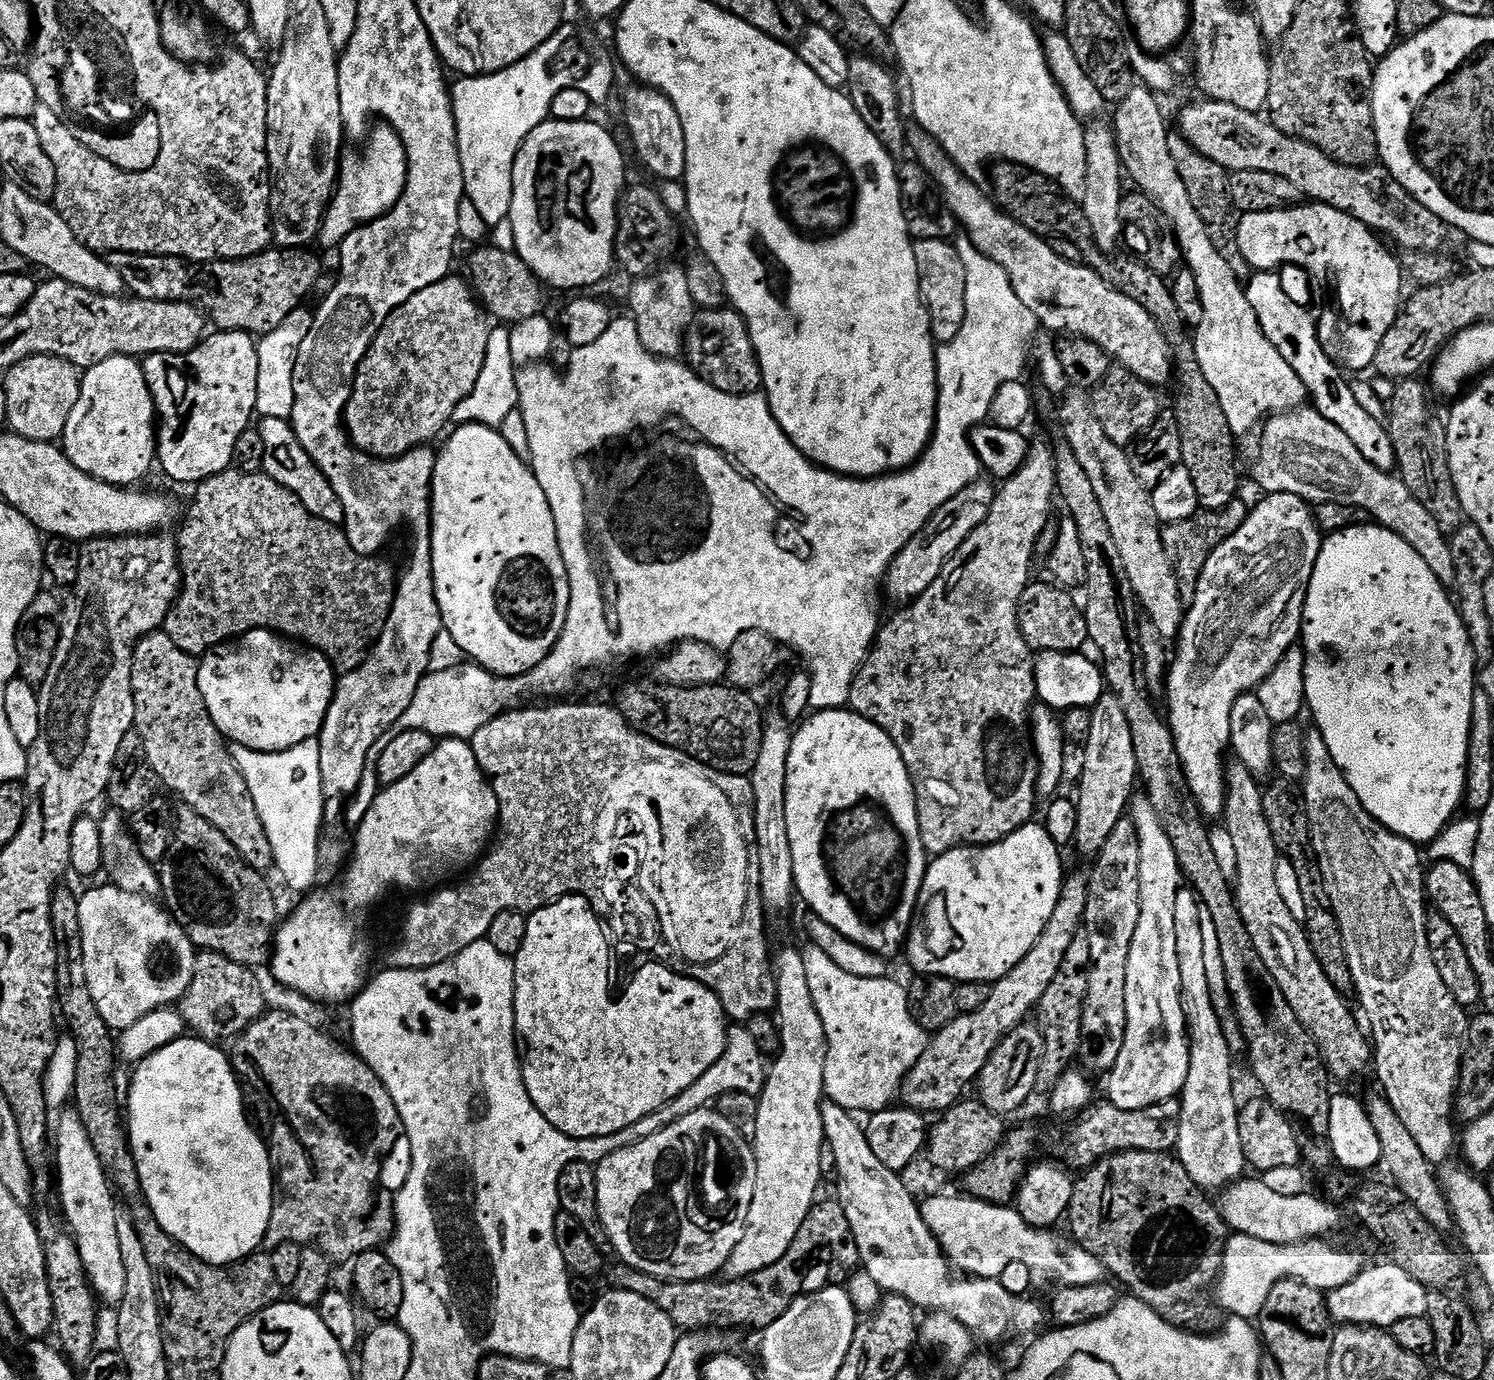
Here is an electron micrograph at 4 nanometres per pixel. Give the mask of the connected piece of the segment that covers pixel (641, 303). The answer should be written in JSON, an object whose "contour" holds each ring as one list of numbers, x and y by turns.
{"contour":[[664,266,650,276,639,277,628,292,630,318,636,324,638,338,651,356,661,358,676,358,683,353,684,341,698,311,694,298,690,298,684,268,672,267]]}

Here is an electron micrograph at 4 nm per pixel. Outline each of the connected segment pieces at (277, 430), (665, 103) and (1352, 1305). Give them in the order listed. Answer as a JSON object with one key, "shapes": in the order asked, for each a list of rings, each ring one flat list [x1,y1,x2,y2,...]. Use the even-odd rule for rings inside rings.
{"shapes":[[[263,418,259,421,258,427,262,434,262,442,266,445,264,475,274,478,274,482,286,486,286,490,295,494,302,502,302,506,306,506,306,510,310,510,310,514,331,524,343,525,344,510,338,494,334,494,334,486,330,486,326,474,322,474,322,470,314,462,314,458,310,458,310,454,306,454,302,442,298,442,298,434,292,429,291,423,282,418]],[[635,86,624,96,624,124,632,135,632,144,640,155,640,160,660,180,683,181,684,172,688,169,688,147,686,146,686,134,682,130,682,118,678,118,678,110,658,90,647,86]],[[1385,1262,1377,1268,1365,1267,1346,1286,1338,1286,1334,1291,1327,1293,1328,1314,1337,1325,1347,1326,1358,1324,1390,1330,1394,1322,1401,1318,1418,1318,1428,1315,1429,1289,1424,1288,1406,1270,1397,1264]]]}

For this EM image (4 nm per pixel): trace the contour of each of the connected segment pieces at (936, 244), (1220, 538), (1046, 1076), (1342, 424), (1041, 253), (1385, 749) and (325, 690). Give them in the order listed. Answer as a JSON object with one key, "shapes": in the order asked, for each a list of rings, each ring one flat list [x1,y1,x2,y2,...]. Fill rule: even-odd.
{"shapes":[[[917,240,916,261,918,262,918,278,920,279,920,296,924,300,924,309,928,311,930,326,932,327,932,338,937,345,949,344,962,330,966,318,966,270,968,269,965,257,960,257,960,252,955,248,955,243,946,240]],[[1237,498,1231,500,1225,508,1219,508,1216,512,1201,510,1195,516,1186,518,1177,524,1166,524,1162,528,1162,542,1166,550,1166,558,1170,558,1170,566,1174,578,1178,578,1178,590,1182,602,1187,606,1194,602,1194,594,1198,586,1198,578,1202,578,1202,570,1222,542,1230,538,1246,522,1250,511,1249,505,1244,505,1243,499]],[[1078,934,1074,942,1070,942,1070,950,1066,950,1066,958,1062,958,1062,966,1058,975,1046,986,1046,994,1042,994,1038,1005,1039,1023,1044,1033,1044,1055,1040,1057,1038,1075,1040,1080,1036,1092,1048,1094,1057,1080,1069,1069,1070,1059,1074,1060,1080,1038,1080,1013,1086,994,1088,993,1088,971,1092,969,1090,962,1090,942,1088,937]],[[1256,272,1253,277,1252,281,1247,281,1246,291,1262,334,1266,334,1274,350,1278,350,1278,354,1282,354,1282,358,1290,362,1294,374,1302,378,1302,386,1306,386,1316,411,1322,414,1322,418,1334,422,1334,426,1338,426,1338,430,1342,430,1342,434,1346,434,1346,438,1350,438,1350,442,1358,446,1358,451,1362,453,1362,458,1366,458,1366,462,1378,466,1378,470,1383,472,1392,472,1396,468,1396,455,1387,427,1378,418,1370,418,1370,414,1366,414,1366,410,1358,406,1358,398,1354,398,1351,383,1344,381,1345,373,1320,345,1314,316,1284,289,1284,284,1276,272]],[[913,131,910,136,910,152,913,152,915,163,921,164,932,176,932,181,939,188,944,203,956,218,956,223,961,229,968,231,972,244,977,248,979,255,986,260,993,260,1010,278,1014,286,1014,294,1022,298,1022,306,1034,314,1037,325,1041,329,1049,328,1056,334,1067,334,1069,336,1081,336,1090,342,1094,342,1104,351,1107,356,1112,357,1119,367,1125,368,1130,374,1134,374,1142,382,1153,386,1160,384,1171,385,1174,380,1174,361,1172,350,1168,347,1168,340,1164,332,1156,325,1156,320,1150,318,1150,314,1134,298,1126,298,1118,290,1114,290,1098,275,1093,268,1083,263,1072,264,1069,260,1063,260,1058,253,1052,249,1051,243,1045,237,1026,230,1013,216,1008,215,995,199,986,192,980,190,981,185,971,180,959,166,954,163,942,150,942,146,928,132]],[[1369,522,1341,532,1331,533,1321,543,1318,562,1310,578,1310,586,1304,603,1304,627,1302,629,1304,650,1304,698,1307,711,1312,711,1314,727,1322,734,1334,762,1342,770,1346,782,1354,790,1358,802,1384,828,1396,836,1411,840,1417,846,1428,846,1444,831,1457,815,1456,807,1465,799,1468,780,1468,738,1471,730,1471,694,1478,687,1477,661,1466,626,1456,609,1449,589,1426,566,1422,554,1410,546,1389,528,1381,528]],[[265,628,247,632,245,636,239,637,227,644,221,644,220,647,207,652,198,664,198,690,202,690,202,698,206,702,206,710,210,710,210,718,214,718,214,726,218,726,218,730,224,735,225,740,232,744,246,746,255,752,288,752,302,742,317,739,320,735,320,728,324,725,324,719,328,713,332,696,336,692,337,683,337,673,321,652,309,650,307,647,301,646,299,643]]]}

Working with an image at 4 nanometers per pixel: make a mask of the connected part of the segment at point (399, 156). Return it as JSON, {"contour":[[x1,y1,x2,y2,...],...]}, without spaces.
{"contour":[[390,126,373,127,366,137,366,143,363,145,364,153,359,156,358,153,349,151,340,162,340,179,336,184,336,194,328,205,328,213,324,216,324,225,320,227,319,243,324,243,326,247,332,250,339,249,344,239,354,229,366,224,371,224,379,216,384,216,391,210,395,204,402,198,406,190,408,181,408,155,404,149,402,138]]}

